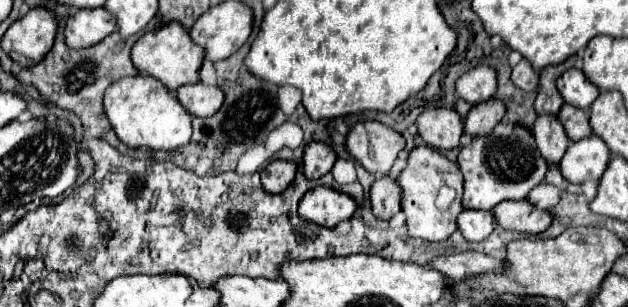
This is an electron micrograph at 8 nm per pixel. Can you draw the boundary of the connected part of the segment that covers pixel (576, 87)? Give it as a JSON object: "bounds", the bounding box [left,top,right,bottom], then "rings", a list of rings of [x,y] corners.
{"bounds":[556,68,598,108],"rings":[[[570,68],[566,70],[558,82],[556,82],[556,88],[560,92],[560,96],[564,98],[566,104],[572,104],[576,108],[590,108],[590,104],[596,100],[598,96],[598,88],[592,86],[588,82],[588,78],[584,76],[582,70],[576,70],[576,68]]]}

